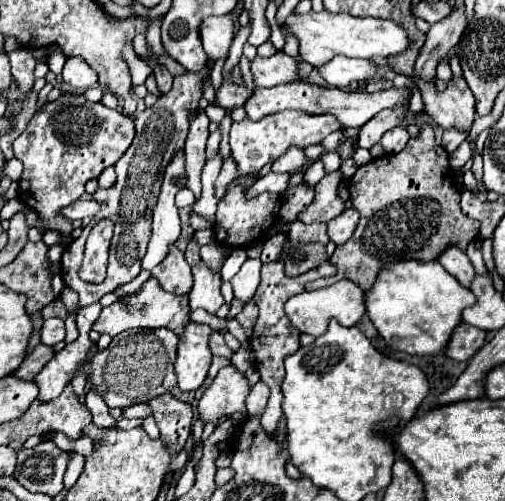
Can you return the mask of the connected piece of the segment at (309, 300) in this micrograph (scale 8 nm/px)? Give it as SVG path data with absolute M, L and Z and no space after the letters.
M340 279L330 287L318 289L318 291L304 291L300 295L290 297L290 301L286 303L286 315L292 321L292 325L300 331L300 333L308 333L314 337L320 337L326 327L328 321L334 317L338 319L338 323L342 327L354 327L358 323L358 319L364 315L366 305L364 305L364 291L358 289L352 281L348 279Z

